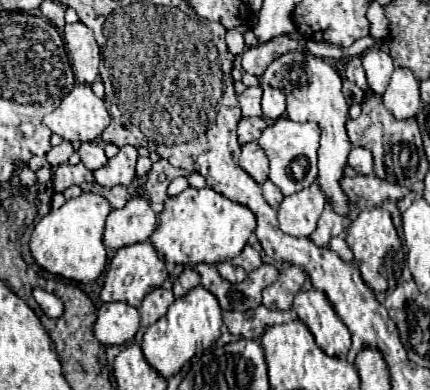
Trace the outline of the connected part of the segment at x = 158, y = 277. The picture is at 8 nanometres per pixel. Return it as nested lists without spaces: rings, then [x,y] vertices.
[[[150,241],[146,243],[136,243],[136,245],[128,245],[116,251],[116,255],[112,257],[106,277],[104,277],[104,287],[100,291],[100,299],[104,303],[112,303],[112,301],[124,301],[130,303],[132,307],[140,307],[142,299],[154,291],[156,287],[160,287],[168,277],[166,271],[166,263],[164,259],[158,255],[158,251],[152,247]]]

